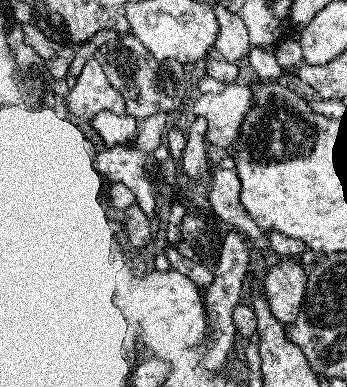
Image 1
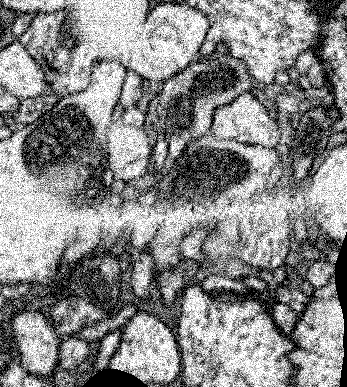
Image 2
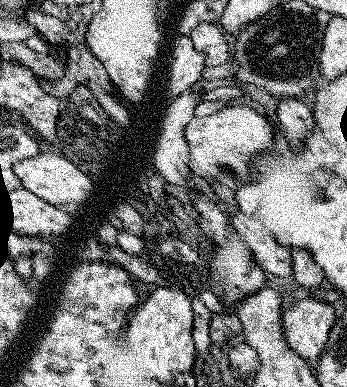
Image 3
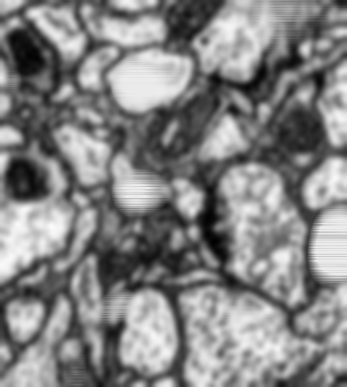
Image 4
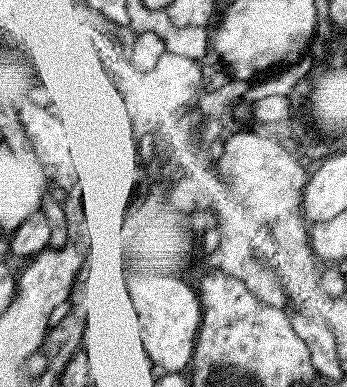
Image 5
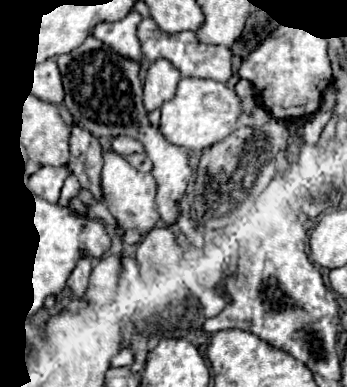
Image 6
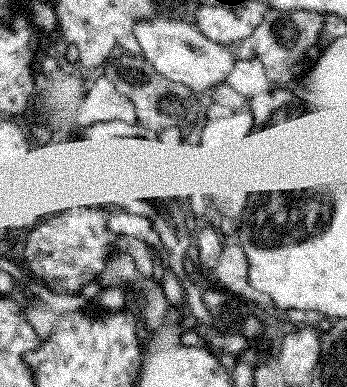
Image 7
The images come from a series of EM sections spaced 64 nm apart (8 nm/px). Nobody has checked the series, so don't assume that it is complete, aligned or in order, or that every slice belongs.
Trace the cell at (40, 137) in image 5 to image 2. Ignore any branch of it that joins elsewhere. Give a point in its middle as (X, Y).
(128, 154)

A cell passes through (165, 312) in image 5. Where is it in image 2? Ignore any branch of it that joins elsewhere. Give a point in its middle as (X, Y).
(149, 350)

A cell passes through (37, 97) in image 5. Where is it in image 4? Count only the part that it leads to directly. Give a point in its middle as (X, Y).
(86, 116)

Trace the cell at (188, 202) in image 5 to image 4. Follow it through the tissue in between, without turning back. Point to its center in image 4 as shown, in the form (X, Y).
(177, 241)

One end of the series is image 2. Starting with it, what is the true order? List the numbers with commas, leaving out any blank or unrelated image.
2, 7, 1, 4, 3, 6, 5

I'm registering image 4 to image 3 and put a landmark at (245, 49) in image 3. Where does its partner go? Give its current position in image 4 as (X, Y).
(64, 67)

